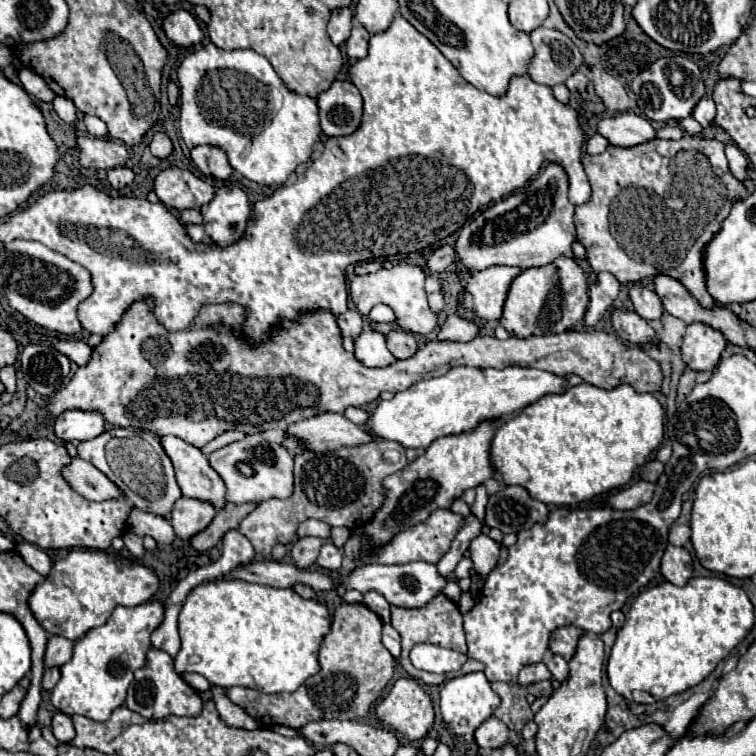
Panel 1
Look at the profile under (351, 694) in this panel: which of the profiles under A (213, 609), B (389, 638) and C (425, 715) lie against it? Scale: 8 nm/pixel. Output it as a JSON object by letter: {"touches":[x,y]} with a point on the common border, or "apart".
{"A":{"touches":[302,683]},"B":{"touches":[384,645]},"C":{"touches":[379,698]}}

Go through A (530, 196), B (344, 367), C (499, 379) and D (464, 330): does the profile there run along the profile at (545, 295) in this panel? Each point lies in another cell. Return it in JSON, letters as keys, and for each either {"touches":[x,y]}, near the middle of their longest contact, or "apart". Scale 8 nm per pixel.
{"A":{"touches":[548,263]},"B":{"touches":[540,335]},"C":"apart","D":"apart"}

